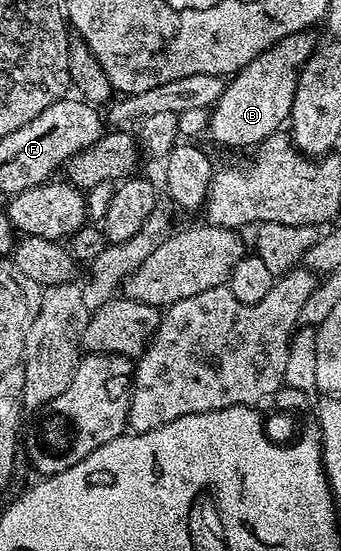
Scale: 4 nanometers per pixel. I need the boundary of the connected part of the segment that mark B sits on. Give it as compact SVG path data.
M311 31L290 34L235 73L225 83L222 94L210 109L207 135L213 136L224 148L252 150L270 138L270 134L281 131L292 115L300 68L314 51L312 35Z

